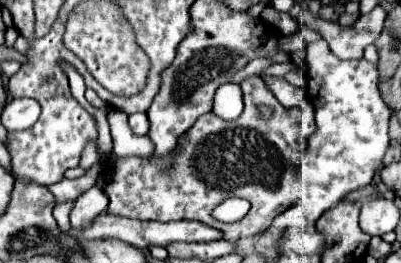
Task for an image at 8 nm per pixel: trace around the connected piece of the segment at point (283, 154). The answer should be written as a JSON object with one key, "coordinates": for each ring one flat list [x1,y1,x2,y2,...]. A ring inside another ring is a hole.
{"coordinates":[[249,77,245,81,241,81,241,89,243,89,243,101,245,101,245,109,241,113,239,119,235,121,223,121,213,113,205,113,201,119,197,119,197,123,185,133,185,137,181,137,177,155,173,155,173,159,169,163,161,163,157,161,155,155,151,155,149,159,117,159,113,169,99,177,97,185,103,187,103,191,109,197,109,213,117,213,123,217,131,217,131,219,141,219,141,221,201,221,209,227,215,227,223,233,225,241,239,241,243,237,251,237,251,235,259,235,263,233,277,215,281,215,287,207,291,207,299,193,297,193,297,165,287,157,287,153,297,153,299,151,299,127,297,127,297,113,299,109,285,109,275,95,265,87,261,77],[259,105,269,105,273,109,273,117,269,121,263,121,257,113],[227,197,243,197,251,203,251,211,237,223,233,225,225,225,219,223,211,217,211,211,217,203,221,203]]}

